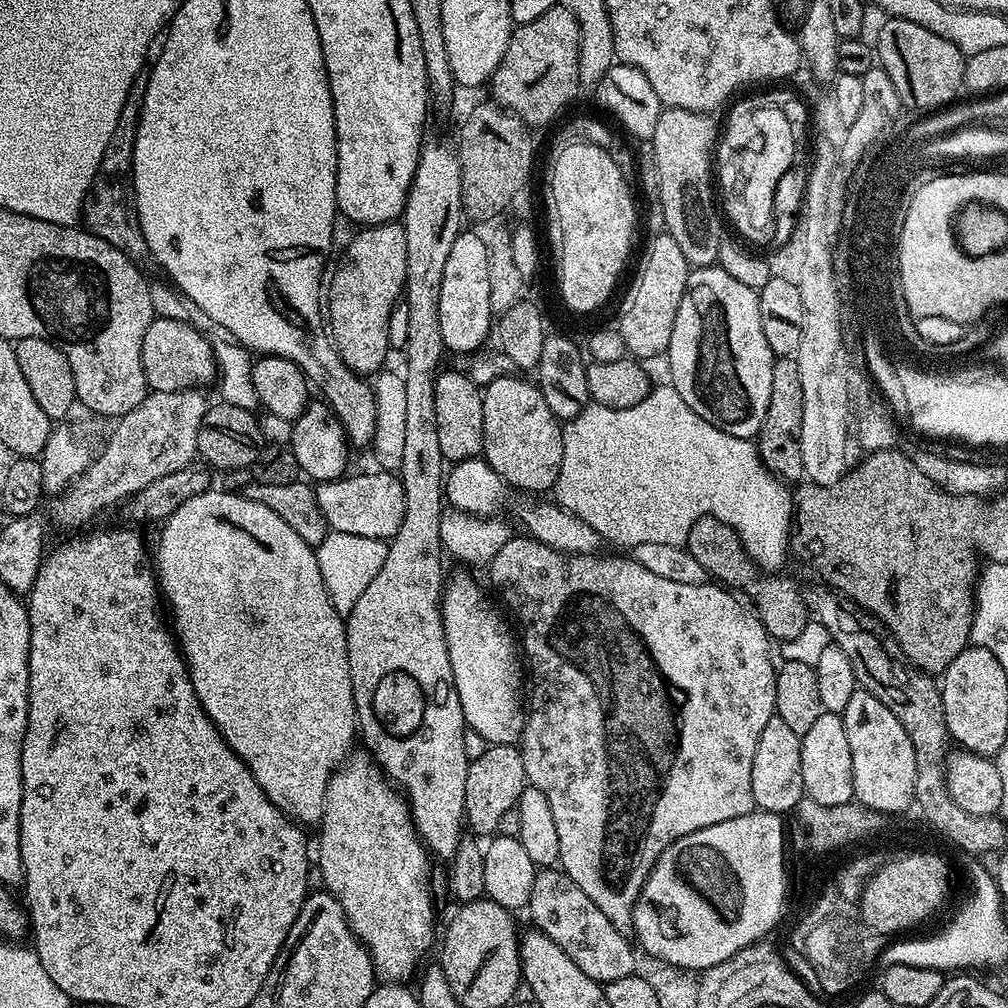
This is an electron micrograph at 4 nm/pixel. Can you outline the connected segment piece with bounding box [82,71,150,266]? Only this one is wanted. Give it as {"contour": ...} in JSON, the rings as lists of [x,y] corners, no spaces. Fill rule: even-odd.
{"contour":[[[142,71],[134,78],[134,86],[130,86],[130,94],[126,94],[126,106],[122,106],[122,114],[118,114],[118,126],[114,126],[114,138],[110,138],[110,146],[106,146],[106,154],[100,163],[100,172],[92,183],[92,191],[84,201],[82,224],[98,238],[110,242],[122,254],[126,254],[138,266],[149,259],[146,246],[146,234],[142,234],[140,219],[136,213],[136,195],[132,185],[134,170],[134,142],[138,134],[138,122],[142,102],[146,98],[148,72]]]}

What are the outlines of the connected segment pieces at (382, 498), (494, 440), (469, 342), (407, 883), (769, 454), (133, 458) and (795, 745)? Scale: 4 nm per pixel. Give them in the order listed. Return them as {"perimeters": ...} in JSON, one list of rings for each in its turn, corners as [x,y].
{"perimeters":[[[[375,471],[364,472],[361,476],[345,474],[339,480],[326,480],[315,485],[318,510],[322,510],[322,518],[326,518],[331,531],[359,534],[362,538],[378,538],[385,542],[398,534],[406,510],[404,487],[396,472]]],[[[503,376],[482,388],[482,456],[513,489],[549,491],[555,489],[558,470],[562,470],[564,429],[550,406],[546,406],[539,387],[531,379],[519,380],[518,376]]],[[[468,230],[461,231],[458,238],[454,238],[454,246],[450,246],[450,254],[446,257],[446,271],[442,274],[442,294],[438,298],[438,318],[442,322],[442,338],[444,339],[445,349],[449,353],[459,354],[465,352],[474,352],[481,347],[480,344],[484,339],[489,339],[490,333],[494,328],[494,313],[490,306],[490,262],[488,261],[488,242],[483,235],[475,236],[474,233]]],[[[349,759],[330,778],[318,831],[323,887],[342,906],[352,933],[370,954],[377,977],[384,982],[408,982],[412,975],[417,975],[420,959],[432,944],[432,935],[436,932],[436,908],[432,905],[433,861],[412,825],[407,799],[397,791],[375,760]]],[[[778,356],[773,359],[770,374],[770,406],[766,406],[766,418],[755,441],[760,460],[769,472],[785,482],[800,482],[805,479],[802,466],[802,374],[795,356]]],[[[187,388],[181,392],[153,392],[130,414],[119,417],[115,421],[116,429],[108,436],[108,445],[96,456],[87,470],[59,495],[52,500],[50,520],[60,528],[78,528],[91,516],[99,514],[103,508],[119,505],[133,496],[138,490],[150,486],[150,482],[158,482],[158,478],[166,478],[166,474],[174,474],[178,470],[189,467],[197,459],[198,430],[202,426],[202,418],[208,413],[210,400],[203,396],[203,391]]],[[[776,715],[766,722],[758,738],[758,750],[754,750],[754,762],[750,770],[750,786],[754,790],[754,802],[759,811],[788,814],[804,799],[800,737]]]]}

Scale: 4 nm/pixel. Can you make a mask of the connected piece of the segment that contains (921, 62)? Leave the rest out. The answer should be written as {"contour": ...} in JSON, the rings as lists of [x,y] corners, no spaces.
{"contour":[[[897,16],[885,21],[874,39],[874,56],[880,67],[892,73],[901,98],[911,106],[922,104],[931,110],[951,105],[964,88],[964,52],[954,42],[918,26],[918,22],[906,22]]]}

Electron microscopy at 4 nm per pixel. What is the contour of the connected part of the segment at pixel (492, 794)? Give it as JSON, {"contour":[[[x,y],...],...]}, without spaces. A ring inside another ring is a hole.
{"contour":[[[488,744],[485,753],[469,763],[466,770],[464,818],[467,827],[473,828],[477,837],[491,837],[506,810],[516,807],[525,787],[524,763],[519,747],[516,744]]]}

